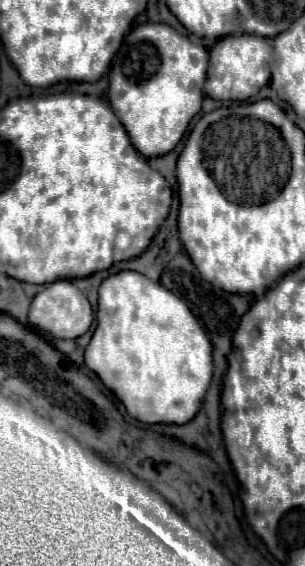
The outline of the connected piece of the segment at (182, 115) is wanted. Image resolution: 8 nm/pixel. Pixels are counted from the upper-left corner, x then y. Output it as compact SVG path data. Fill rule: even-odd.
M144 23L126 35L112 61L108 101L126 127L132 145L144 157L170 153L188 129L190 119L200 113L206 65L208 51L170 25Z

